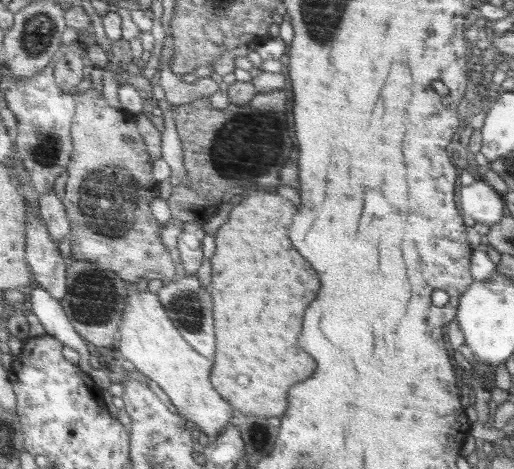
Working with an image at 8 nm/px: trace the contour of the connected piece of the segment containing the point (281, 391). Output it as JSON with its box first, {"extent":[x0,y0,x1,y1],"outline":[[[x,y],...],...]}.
{"extent":[212,191,320,417],"outline":[[[258,191],[256,195],[246,197],[240,205],[236,205],[230,211],[228,221],[218,229],[218,233],[215,235],[216,253],[212,257],[212,295],[216,295],[216,339],[220,339],[220,355],[216,355],[216,359],[214,359],[216,371],[212,371],[212,387],[216,387],[216,391],[220,391],[220,395],[224,395],[224,399],[228,399],[228,403],[232,403],[238,409],[238,412],[243,415],[260,415],[264,417],[280,417],[284,415],[284,411],[288,407],[286,391],[294,383],[308,379],[314,373],[314,369],[316,369],[316,361],[308,353],[302,353],[296,347],[298,333],[302,331],[304,309],[314,301],[316,291],[320,289],[320,281],[318,281],[316,271],[310,267],[310,263],[290,245],[290,241],[286,237],[286,225],[292,223],[294,213],[296,213],[296,207],[288,199],[284,199],[280,195],[266,193],[266,191]]]}

